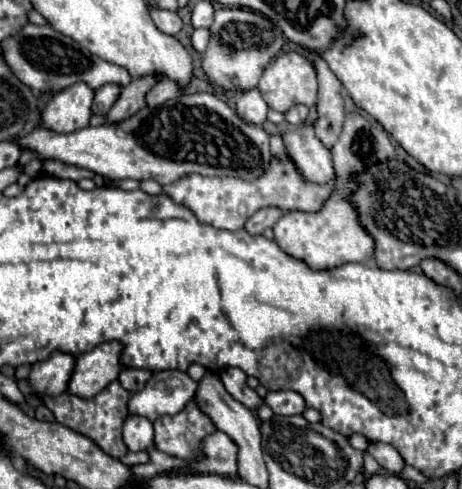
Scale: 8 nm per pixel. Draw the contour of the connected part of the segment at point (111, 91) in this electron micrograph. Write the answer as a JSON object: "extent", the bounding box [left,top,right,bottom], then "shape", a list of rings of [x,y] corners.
{"extent":[92,84,122,114],"shape":[[[104,84],[102,88],[98,88],[94,104],[92,104],[92,112],[94,114],[106,114],[112,108],[112,104],[116,102],[120,90],[122,88],[118,84]]]}

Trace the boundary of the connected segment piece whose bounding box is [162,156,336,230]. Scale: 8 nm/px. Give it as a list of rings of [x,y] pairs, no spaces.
[[[272,156],[270,166],[264,170],[262,176],[256,180],[236,180],[234,176],[230,178],[208,178],[200,174],[188,174],[182,176],[180,180],[162,186],[162,194],[172,198],[176,204],[182,204],[190,208],[196,218],[204,224],[212,224],[214,228],[226,228],[226,230],[238,230],[244,228],[246,220],[258,212],[260,208],[266,206],[276,206],[282,212],[292,212],[292,210],[302,210],[302,212],[318,212],[322,204],[328,200],[332,194],[336,178],[332,178],[326,184],[314,184],[304,180],[296,164],[286,156],[284,160],[278,160]]]

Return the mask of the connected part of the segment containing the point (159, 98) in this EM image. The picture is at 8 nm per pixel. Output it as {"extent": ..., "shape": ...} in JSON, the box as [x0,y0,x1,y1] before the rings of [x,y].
{"extent":[146,80,180,106],"shape":[[[162,80],[158,82],[146,96],[148,106],[160,106],[162,102],[170,100],[172,96],[180,96],[180,86],[174,80]]]}

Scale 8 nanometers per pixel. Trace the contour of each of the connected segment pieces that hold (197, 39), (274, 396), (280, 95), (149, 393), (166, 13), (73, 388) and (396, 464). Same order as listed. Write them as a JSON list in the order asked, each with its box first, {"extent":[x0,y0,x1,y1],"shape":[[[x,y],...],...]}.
[{"extent":[192,28,210,52],"shape":[[[206,28],[194,30],[194,34],[192,34],[192,46],[194,46],[198,52],[204,52],[204,50],[206,50],[206,44],[208,44],[208,36],[210,36],[210,32],[208,32]]]},{"extent":[264,390,306,416],"shape":[[[294,390],[268,392],[264,402],[274,410],[274,414],[282,414],[282,416],[294,416],[294,414],[302,414],[306,410],[304,398]]]},{"extent":[258,50,318,112],"shape":[[[292,50],[292,52],[284,52],[280,54],[274,62],[270,62],[258,82],[258,90],[262,92],[266,104],[272,110],[278,112],[286,112],[290,106],[294,104],[306,104],[306,106],[314,106],[316,104],[316,94],[318,94],[318,80],[316,80],[316,70],[312,66],[312,62],[308,60],[308,56]]]},{"extent":[128,372,198,422],"shape":[[[156,372],[140,392],[132,394],[128,410],[130,414],[140,414],[154,422],[164,414],[180,412],[184,404],[192,400],[196,388],[198,382],[194,382],[186,372]]]},{"extent":[150,6,182,34],"shape":[[[150,6],[150,16],[152,16],[154,24],[156,24],[164,34],[178,34],[180,28],[182,28],[182,20],[180,20],[180,16],[178,16],[176,12]]]},{"extent":[68,340,124,398],"shape":[[[114,340],[80,354],[68,390],[82,398],[92,398],[98,392],[102,392],[112,380],[118,378],[118,372],[122,370],[120,364],[122,348],[124,348],[122,342]]]},{"extent":[368,444,404,472],"shape":[[[370,444],[368,452],[376,458],[380,468],[384,468],[386,472],[400,472],[404,468],[402,456],[390,444]]]}]

